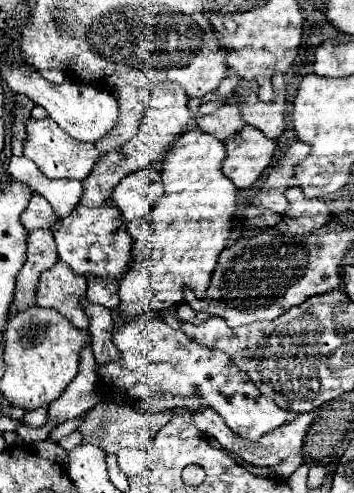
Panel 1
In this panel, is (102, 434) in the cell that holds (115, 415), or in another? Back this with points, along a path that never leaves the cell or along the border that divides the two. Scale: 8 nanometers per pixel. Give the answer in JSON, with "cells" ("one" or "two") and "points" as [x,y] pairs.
{"cells":"one","points":[[105,422]]}

